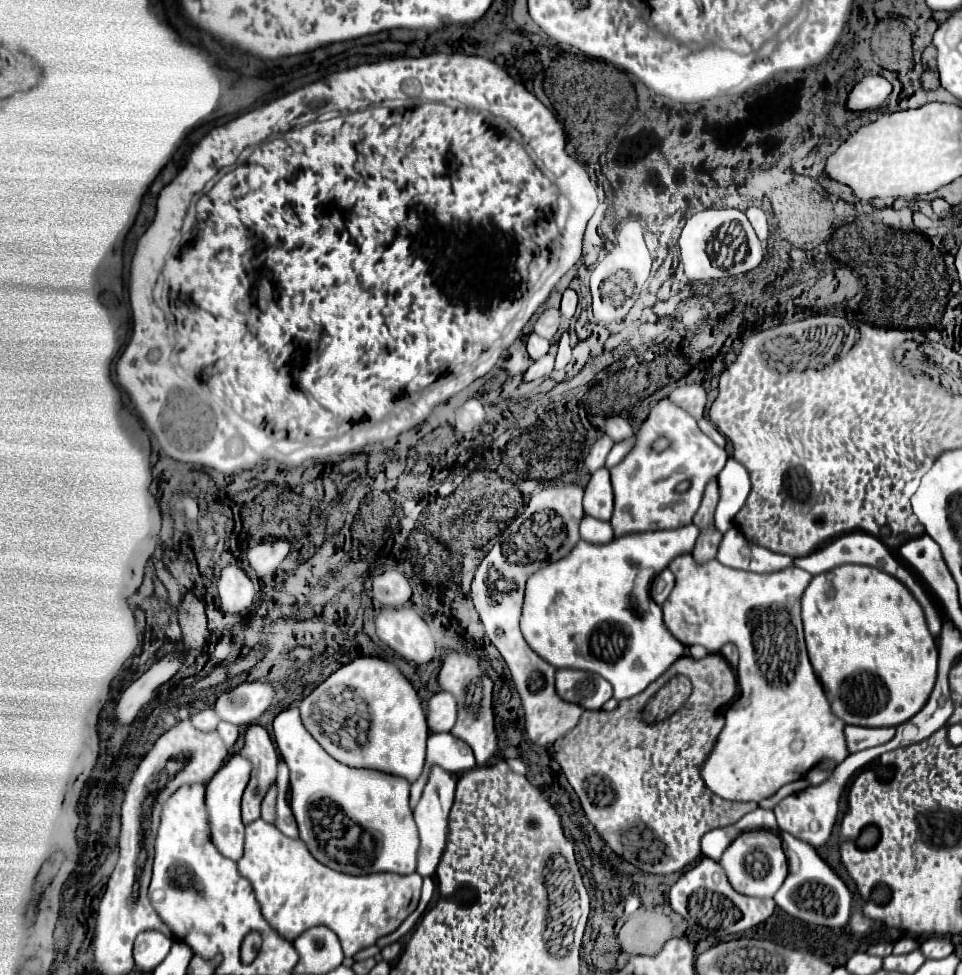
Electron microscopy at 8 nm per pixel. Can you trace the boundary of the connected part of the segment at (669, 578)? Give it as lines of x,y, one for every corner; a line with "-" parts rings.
665,569
665,571
661,571
657,577
655,577
655,581
653,581
653,585
651,585
651,597
653,597
653,601
657,603
657,605
661,605
667,597
669,597
669,593
671,593
671,587
673,587
673,573
669,571
669,569

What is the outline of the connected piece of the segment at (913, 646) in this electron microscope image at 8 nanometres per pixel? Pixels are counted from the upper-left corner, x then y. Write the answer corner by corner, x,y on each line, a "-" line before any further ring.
841,565
831,569
829,573
819,573
813,575
813,579
809,581
809,585
805,587
803,595
801,595
801,619
803,619
803,629
805,629
805,642
807,651
809,651
809,659
815,671
815,677
819,679
819,683
825,689
825,695
829,699
831,711
845,721
847,725
861,725
861,727
897,727
905,721
909,721
919,709
923,709
923,705
927,703
933,685
937,681
937,645
935,639
931,637
927,623
925,623
925,615
923,609
919,607
919,603
915,601
915,597
907,591
907,587
903,583
899,583
895,577
875,569
875,567
867,567
867,565

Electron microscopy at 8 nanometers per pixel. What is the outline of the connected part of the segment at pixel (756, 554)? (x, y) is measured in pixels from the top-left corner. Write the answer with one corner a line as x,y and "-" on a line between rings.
731,527
723,535
717,561
725,567
753,571
753,573
771,573
771,571
781,571
795,565
793,557
789,555
779,555
755,543
749,543
737,527

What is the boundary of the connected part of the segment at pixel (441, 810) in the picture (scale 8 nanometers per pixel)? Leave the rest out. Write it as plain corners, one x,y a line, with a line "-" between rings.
433,767
431,775
429,775
429,783
423,789
421,801
417,805
417,809
413,811
415,815
415,823
419,829
419,853
417,853
417,873
421,877
431,877
437,871
437,865
441,861
441,855
447,847
447,819
449,819
449,811
453,805
453,797
455,797
455,785
457,785
457,777
453,773
447,773
439,767

